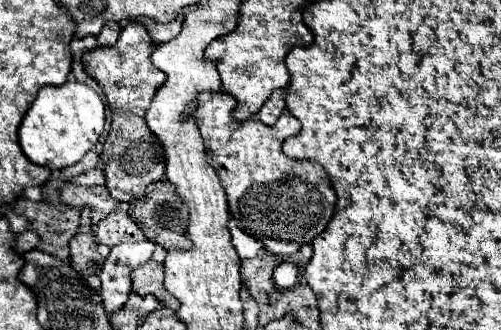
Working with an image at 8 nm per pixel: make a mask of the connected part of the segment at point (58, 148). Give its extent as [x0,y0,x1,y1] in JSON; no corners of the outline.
[20,81,104,171]

